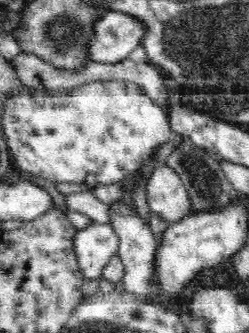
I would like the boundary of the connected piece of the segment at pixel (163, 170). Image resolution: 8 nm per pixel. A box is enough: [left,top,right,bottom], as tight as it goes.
[147,164,192,225]

